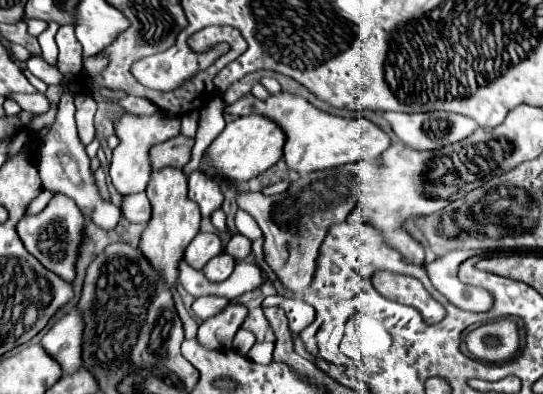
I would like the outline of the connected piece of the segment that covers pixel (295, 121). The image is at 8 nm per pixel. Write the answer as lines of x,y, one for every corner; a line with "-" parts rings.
283,92
269,96
267,100
257,100
255,96
249,94
243,100
237,100
231,106
227,106
225,112
235,114
235,116
261,114
273,120
285,134
285,146
283,146
285,164
289,170
295,170
299,174
335,168
335,166
343,166
349,162
359,162
359,160
375,160
391,144
389,136
381,128
377,128
373,122
369,122
367,118
331,116
311,106
305,98
283,94

